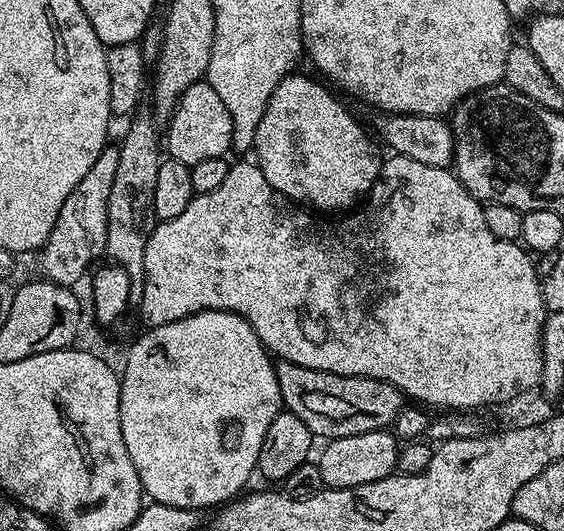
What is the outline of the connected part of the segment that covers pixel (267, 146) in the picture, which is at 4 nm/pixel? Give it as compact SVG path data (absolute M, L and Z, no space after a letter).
M300 73L288 74L274 88L262 112L262 118L258 120L254 158L272 187L293 202L303 204L316 212L344 212L355 207L376 183L376 177L380 175L382 154L376 151L376 146L372 143L373 135L368 135L356 123L355 116L327 90L329 87L323 81L315 82Z

